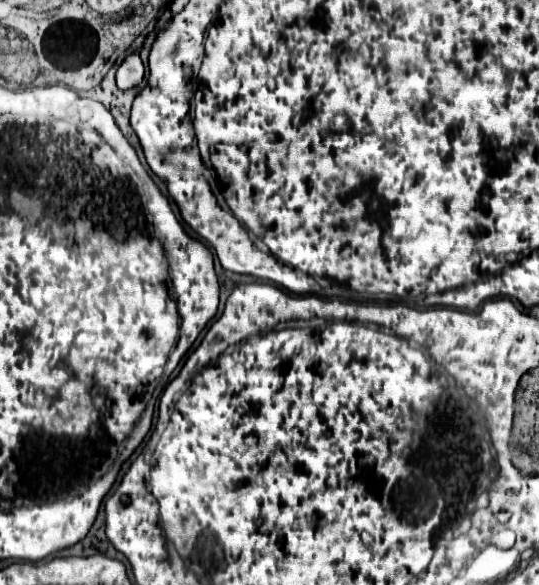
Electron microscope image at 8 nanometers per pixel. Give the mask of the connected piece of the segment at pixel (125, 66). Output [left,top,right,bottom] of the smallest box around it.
[117,55,145,91]

